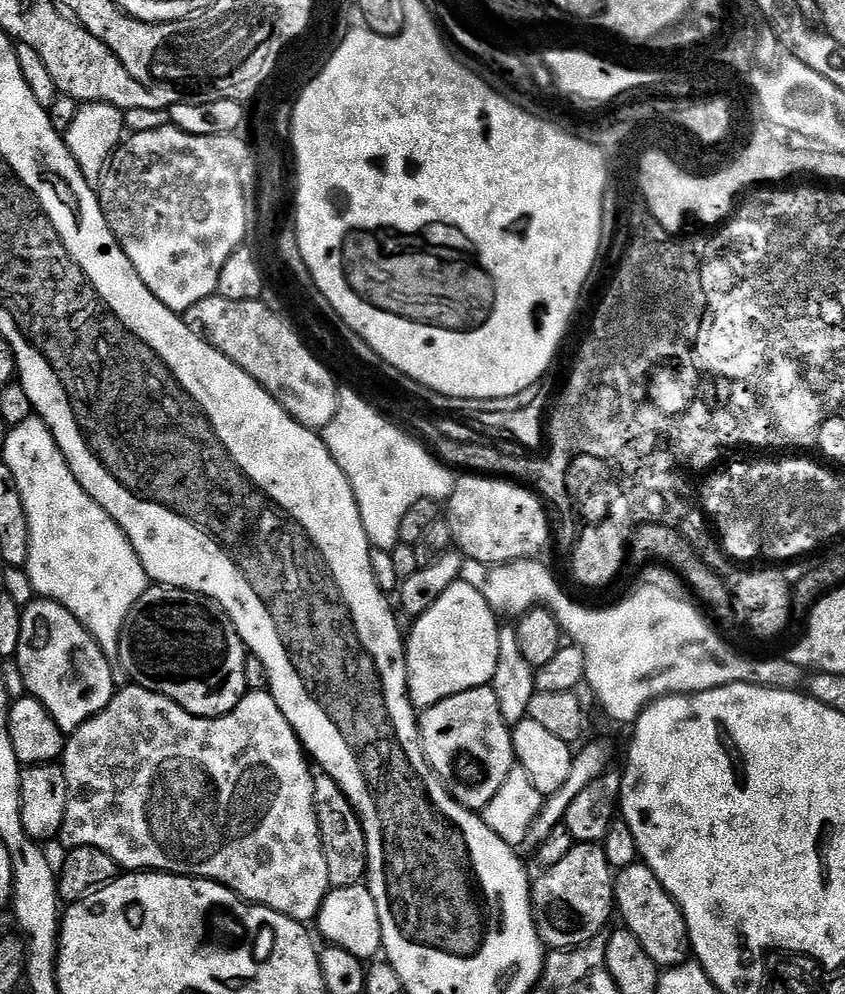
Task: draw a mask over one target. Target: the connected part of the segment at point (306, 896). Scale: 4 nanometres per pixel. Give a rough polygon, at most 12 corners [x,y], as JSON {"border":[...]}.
{"border":[[129,683],[67,737],[59,843],[315,921],[304,745]]}

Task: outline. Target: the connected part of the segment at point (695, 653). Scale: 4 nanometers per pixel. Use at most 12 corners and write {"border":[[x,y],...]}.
{"border":[[640,586],[552,612],[610,719],[727,684],[796,690],[728,656],[691,599]]}

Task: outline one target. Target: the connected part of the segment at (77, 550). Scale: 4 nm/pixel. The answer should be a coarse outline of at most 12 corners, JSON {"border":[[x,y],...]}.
{"border":[[39,416],[2,462],[30,526],[37,597],[109,662],[150,587]]}

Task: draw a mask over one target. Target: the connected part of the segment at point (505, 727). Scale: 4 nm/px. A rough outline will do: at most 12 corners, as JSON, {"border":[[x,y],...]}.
{"border":[[491,686],[423,709],[420,741],[452,797],[482,810],[514,766]]}

